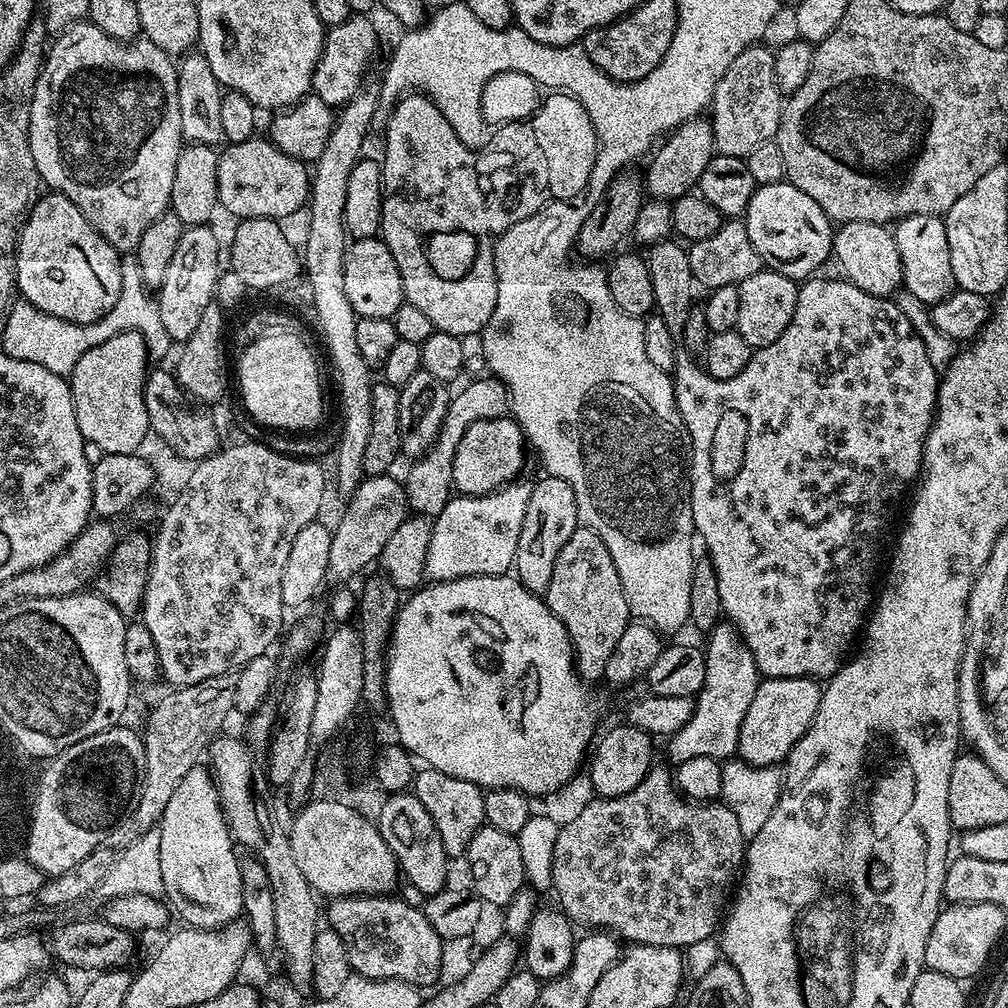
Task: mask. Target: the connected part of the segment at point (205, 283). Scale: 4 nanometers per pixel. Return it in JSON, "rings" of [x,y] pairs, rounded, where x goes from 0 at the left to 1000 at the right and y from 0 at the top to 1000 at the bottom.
{"rings":[[[207,223],[184,225],[177,245],[173,248],[168,267],[165,268],[162,284],[155,292],[161,322],[172,340],[182,341],[186,338],[188,332],[192,331],[192,326],[200,315],[200,309],[211,301],[214,278],[218,271],[215,260],[216,248]]]}

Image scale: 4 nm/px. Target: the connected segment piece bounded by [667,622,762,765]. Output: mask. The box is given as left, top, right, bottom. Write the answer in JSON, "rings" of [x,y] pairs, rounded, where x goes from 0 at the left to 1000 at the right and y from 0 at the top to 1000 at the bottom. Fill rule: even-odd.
{"rings":[[[721,617],[710,619],[701,628],[700,635],[702,643],[697,644],[700,673],[689,691],[687,711],[662,735],[663,750],[668,759],[681,756],[681,752],[700,751],[718,756],[729,751],[736,712],[740,712],[756,674],[740,637],[729,621]]]}

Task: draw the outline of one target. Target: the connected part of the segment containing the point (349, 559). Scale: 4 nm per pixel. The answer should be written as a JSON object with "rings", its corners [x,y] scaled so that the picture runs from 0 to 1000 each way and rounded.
{"rings":[[[362,471],[358,479],[352,487],[347,490],[349,496],[340,505],[336,518],[329,524],[329,537],[327,538],[327,558],[325,559],[326,572],[332,573],[334,576],[345,577],[352,567],[357,567],[365,559],[376,557],[377,548],[383,542],[383,538],[387,538],[387,530],[391,530],[391,526],[395,526],[395,522],[399,522],[399,518],[405,515],[407,505],[405,495],[401,489],[400,479],[396,475],[393,476],[389,472],[368,472]]]}

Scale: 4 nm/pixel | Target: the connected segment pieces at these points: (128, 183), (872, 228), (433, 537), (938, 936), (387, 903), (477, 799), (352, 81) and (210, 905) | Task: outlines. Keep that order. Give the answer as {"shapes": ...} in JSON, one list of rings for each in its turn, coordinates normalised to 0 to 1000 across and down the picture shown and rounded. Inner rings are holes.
{"shapes":[[[[80,22],[69,25],[67,29],[57,35],[51,41],[47,49],[44,63],[40,67],[38,85],[34,89],[34,97],[30,105],[30,153],[34,153],[34,165],[38,169],[41,180],[51,189],[61,190],[101,232],[103,239],[109,244],[113,244],[120,252],[130,251],[137,244],[141,236],[141,231],[145,229],[145,224],[153,220],[153,216],[160,214],[162,210],[169,206],[169,188],[173,188],[173,165],[177,165],[177,153],[181,146],[183,134],[181,133],[181,117],[177,113],[177,77],[175,76],[175,63],[172,57],[168,56],[153,42],[146,38],[136,38],[129,41],[114,40],[109,38],[109,34],[101,34],[97,26],[90,22]]],[[[836,220],[825,235],[825,254],[833,261],[836,277],[864,294],[888,295],[897,281],[895,256],[884,225],[867,220]]],[[[509,478],[482,492],[449,491],[442,503],[428,517],[427,542],[423,546],[421,569],[426,576],[456,575],[460,571],[498,571],[512,559],[514,530],[518,530],[518,514],[522,514],[522,498],[526,498],[528,480]]],[[[970,895],[969,897],[941,896],[934,900],[931,911],[927,915],[927,923],[923,923],[923,931],[919,935],[917,959],[922,964],[938,966],[953,974],[960,974],[963,968],[977,963],[981,949],[985,947],[984,939],[992,933],[996,925],[998,906],[989,898]]],[[[392,888],[379,889],[335,889],[324,898],[323,913],[327,921],[334,925],[335,930],[342,936],[343,946],[346,947],[348,963],[355,968],[366,968],[369,972],[388,970],[398,972],[404,976],[422,978],[421,976],[433,976],[437,971],[437,959],[438,958],[438,942],[440,934],[427,919],[420,904],[401,893],[392,893]]],[[[418,761],[411,770],[411,789],[427,808],[431,815],[431,823],[435,823],[435,831],[438,831],[438,839],[445,851],[459,850],[463,846],[466,835],[480,816],[480,786],[470,776],[459,774],[446,768],[438,768],[434,762]]],[[[351,14],[343,22],[322,31],[319,54],[310,78],[310,91],[319,97],[319,101],[340,105],[362,82],[361,74],[373,56],[373,28],[365,20],[368,19],[364,15]]],[[[201,760],[189,762],[173,780],[173,788],[159,809],[157,818],[160,823],[160,863],[163,886],[166,896],[183,912],[182,916],[188,921],[222,921],[224,918],[239,912],[240,867],[238,866],[239,850],[234,849],[235,842],[222,805],[218,799],[218,786],[207,763]]]]}

